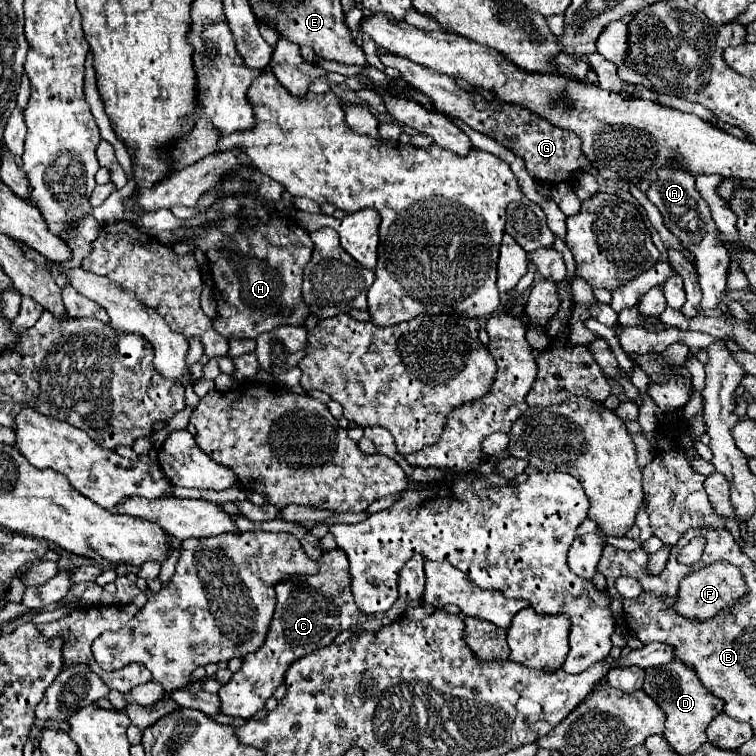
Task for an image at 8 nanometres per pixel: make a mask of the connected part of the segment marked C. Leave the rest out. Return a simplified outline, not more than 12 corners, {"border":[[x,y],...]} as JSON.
{"border":[[323,551],[317,575],[277,585],[263,647],[217,693],[251,719],[285,669],[369,619],[347,555]]}

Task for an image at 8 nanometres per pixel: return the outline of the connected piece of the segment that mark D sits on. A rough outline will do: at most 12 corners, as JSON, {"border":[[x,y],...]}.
{"border":[[685,663],[645,669],[663,737],[689,755],[725,703]]}

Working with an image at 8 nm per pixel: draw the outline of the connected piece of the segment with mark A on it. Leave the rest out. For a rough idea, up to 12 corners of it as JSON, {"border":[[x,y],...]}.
{"border":[[671,161],[647,191],[695,257],[703,299],[725,291],[729,251],[695,177]]}

